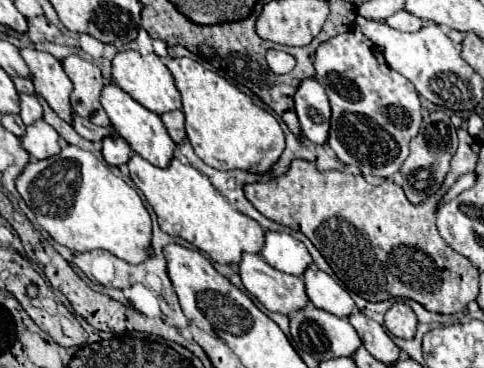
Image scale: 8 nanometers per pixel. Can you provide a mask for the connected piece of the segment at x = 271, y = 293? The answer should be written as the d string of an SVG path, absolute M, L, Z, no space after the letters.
M245 254L239 264L239 274L243 286L271 312L289 314L309 304L303 278L269 266L261 254Z

